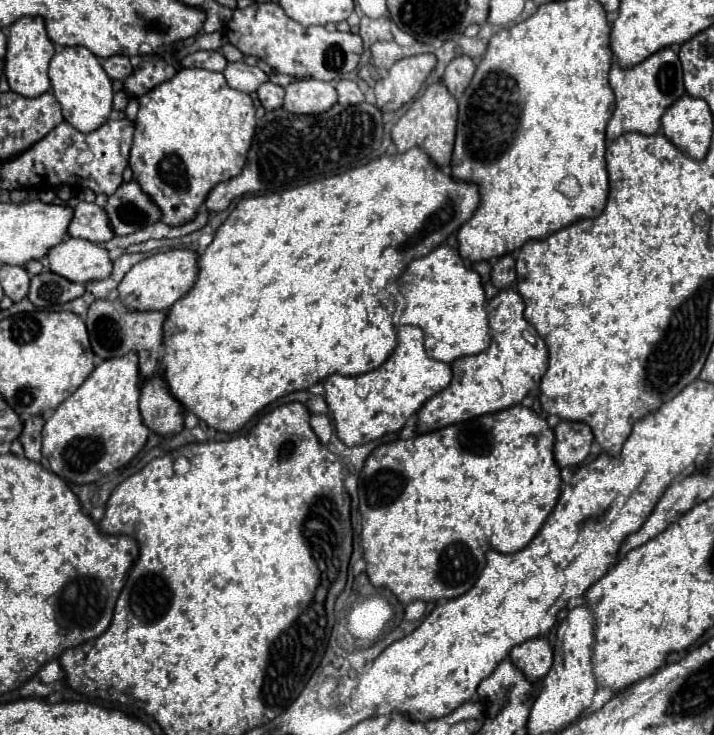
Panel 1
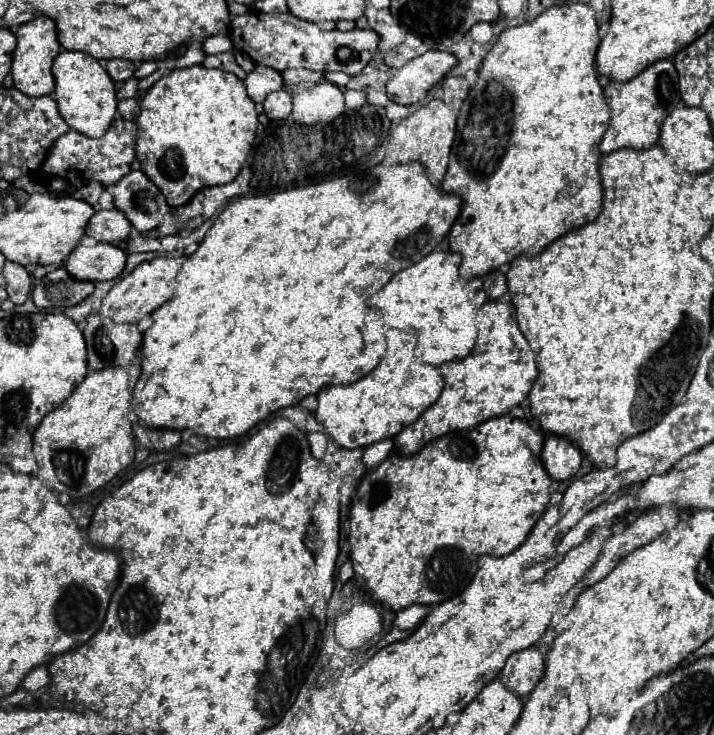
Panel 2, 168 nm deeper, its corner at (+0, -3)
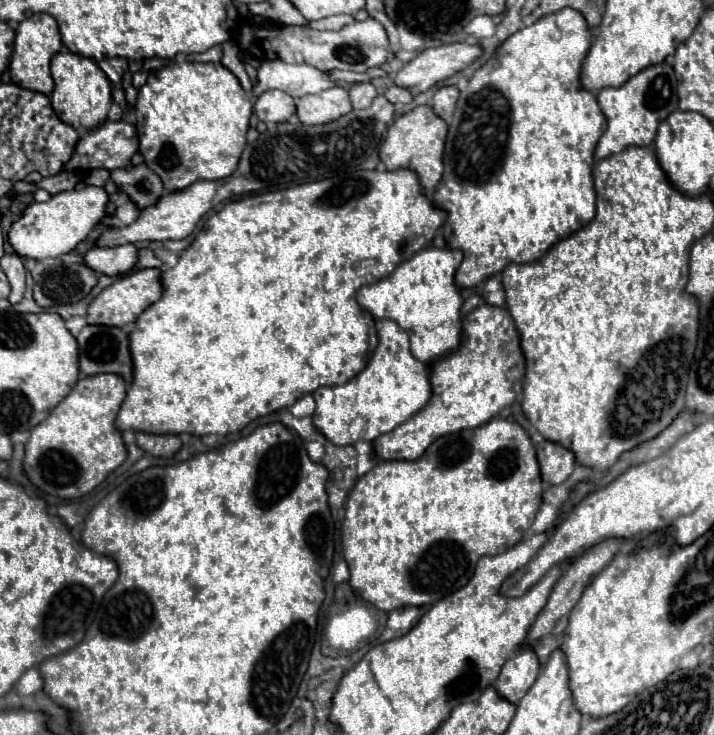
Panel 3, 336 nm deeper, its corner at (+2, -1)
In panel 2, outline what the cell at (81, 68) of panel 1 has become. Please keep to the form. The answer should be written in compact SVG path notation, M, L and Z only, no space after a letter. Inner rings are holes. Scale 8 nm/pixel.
M61 51L53 61L55 101L67 125L87 137L101 137L117 115L113 79L101 69L99 61L83 51Z

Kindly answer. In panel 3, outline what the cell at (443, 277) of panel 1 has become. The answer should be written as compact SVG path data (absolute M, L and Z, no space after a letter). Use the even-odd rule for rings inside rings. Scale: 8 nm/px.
M423 249L413 259L401 263L389 277L361 287L357 301L375 319L391 319L403 327L409 333L413 357L429 365L461 345L463 297L455 285L455 271L461 259L463 251L459 249Z

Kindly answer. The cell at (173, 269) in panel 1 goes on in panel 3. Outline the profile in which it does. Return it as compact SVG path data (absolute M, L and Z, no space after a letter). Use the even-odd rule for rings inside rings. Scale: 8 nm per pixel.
M145 267L145 269L137 269L125 277L121 277L117 283L109 285L107 289L103 289L93 303L89 305L87 311L87 323L93 325L107 325L107 327L123 327L127 323L135 323L137 317L157 299L161 299L163 295L163 287L161 287L161 269L155 267Z

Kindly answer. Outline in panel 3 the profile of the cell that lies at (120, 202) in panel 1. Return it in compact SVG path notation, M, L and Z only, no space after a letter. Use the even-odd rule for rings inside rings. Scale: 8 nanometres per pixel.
M131 165L125 169L115 169L111 173L117 189L125 193L139 209L151 207L163 195L161 179L145 165Z

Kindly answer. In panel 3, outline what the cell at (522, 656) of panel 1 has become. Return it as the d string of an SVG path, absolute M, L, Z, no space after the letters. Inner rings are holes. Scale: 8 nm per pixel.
M519 649L513 657L509 657L495 681L495 689L501 697L511 703L519 703L519 699L529 691L539 675L541 663L533 649Z

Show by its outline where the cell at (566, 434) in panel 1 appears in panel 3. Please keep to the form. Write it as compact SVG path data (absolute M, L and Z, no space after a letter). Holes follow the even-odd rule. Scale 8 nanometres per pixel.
M541 441L537 445L537 459L541 465L541 477L547 483L559 485L563 483L575 469L575 455L573 451L551 443L551 441Z

